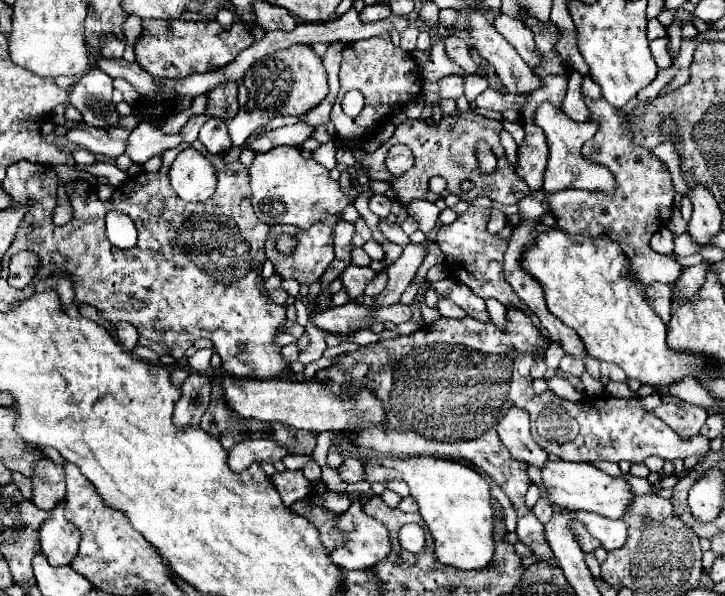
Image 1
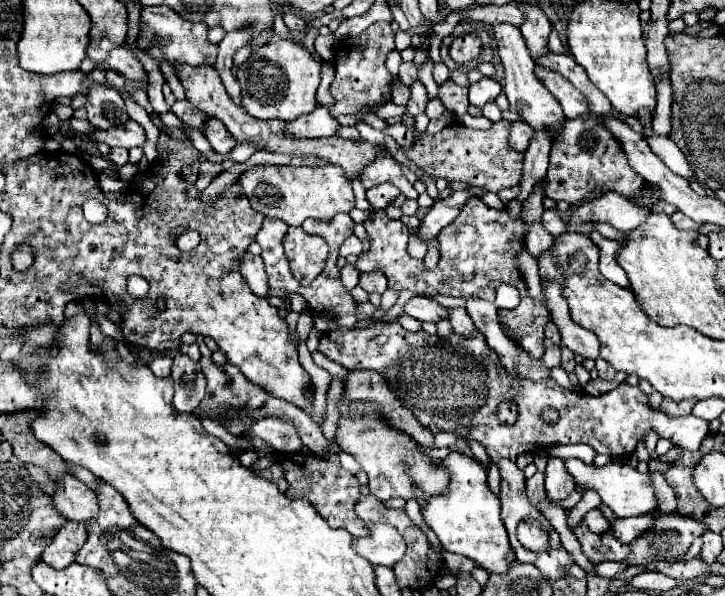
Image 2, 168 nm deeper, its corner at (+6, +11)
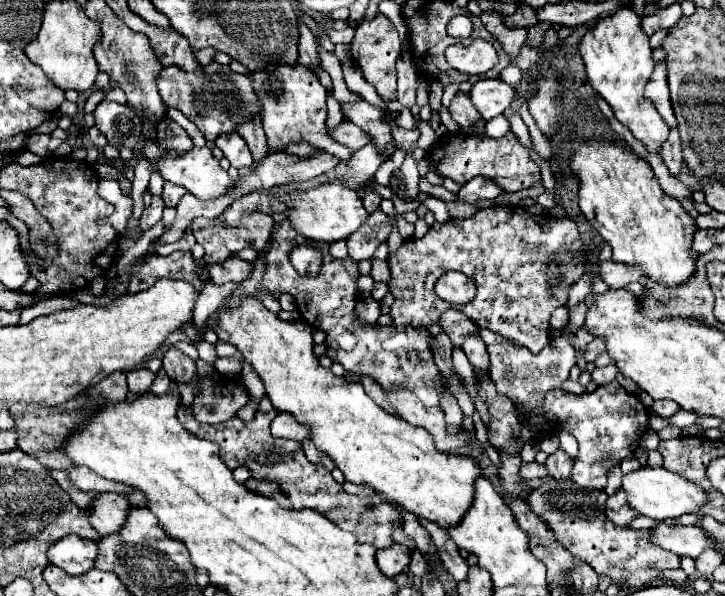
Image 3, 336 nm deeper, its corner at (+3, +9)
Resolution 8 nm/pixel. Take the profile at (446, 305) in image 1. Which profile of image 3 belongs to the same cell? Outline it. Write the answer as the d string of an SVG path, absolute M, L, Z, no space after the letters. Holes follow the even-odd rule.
M467 335L465 343L463 343L463 351L465 351L469 363L475 367L475 371L487 371L489 355L487 355L487 347L479 335Z

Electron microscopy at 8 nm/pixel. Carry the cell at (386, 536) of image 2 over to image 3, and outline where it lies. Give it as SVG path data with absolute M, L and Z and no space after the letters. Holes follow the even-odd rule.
M393 543L387 549L377 549L379 571L391 579L395 579L395 575L403 573L407 569L409 561L411 561L411 551L405 545Z

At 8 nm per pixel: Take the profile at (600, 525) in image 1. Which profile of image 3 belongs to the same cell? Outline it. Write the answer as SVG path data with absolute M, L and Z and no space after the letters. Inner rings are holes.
M661 521L649 529L649 541L657 547L673 551L679 557L697 559L703 549L709 547L709 539L699 531L699 527L689 525L673 525L669 521Z

